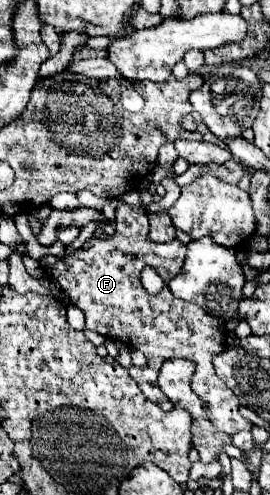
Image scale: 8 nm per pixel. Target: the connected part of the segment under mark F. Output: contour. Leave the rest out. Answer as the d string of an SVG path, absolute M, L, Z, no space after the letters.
M126 203L118 207L116 233L108 239L88 239L84 247L74 251L72 255L58 259L54 255L46 255L42 259L42 267L50 279L56 279L62 291L68 295L70 303L84 311L86 329L92 329L104 337L126 343L134 349L140 349L148 363L146 367L130 367L130 377L138 383L142 393L156 403L162 411L173 409L172 402L160 391L156 377L162 363L168 357L184 357L196 365L196 373L192 377L192 389L210 409L210 421L218 431L234 435L238 431L250 431L253 424L238 413L238 397L234 397L232 389L214 373L212 357L222 347L222 329L224 323L212 315L208 315L202 307L176 299L168 287L162 289L160 295L148 295L140 283L140 271L150 265L154 267L162 279L168 283L184 263L186 247L174 239L170 243L154 243L148 237L148 217L138 209L130 209Z

